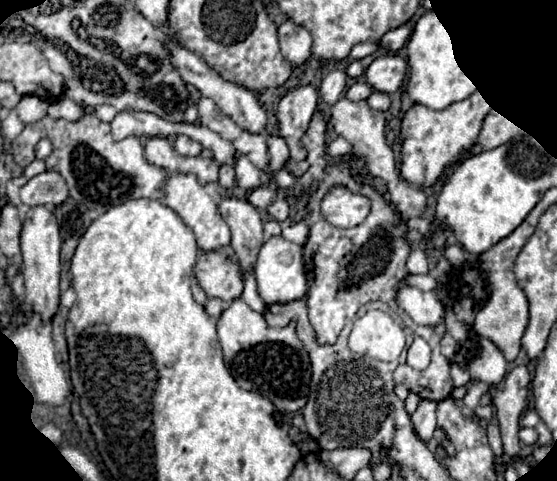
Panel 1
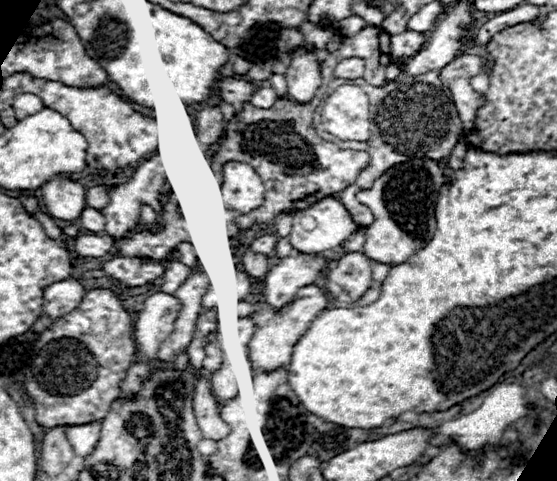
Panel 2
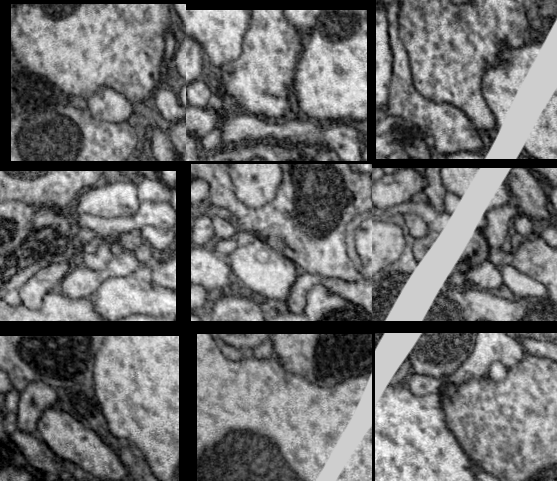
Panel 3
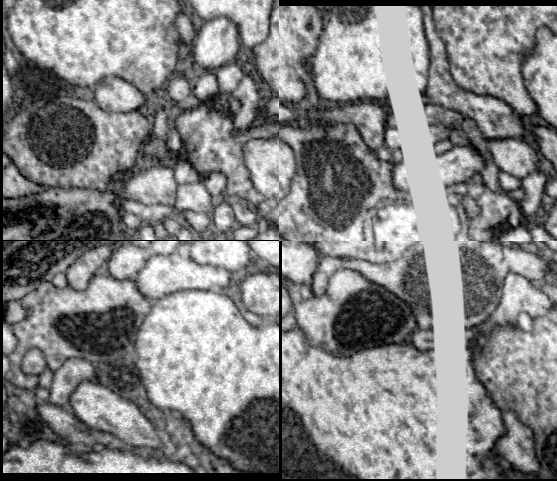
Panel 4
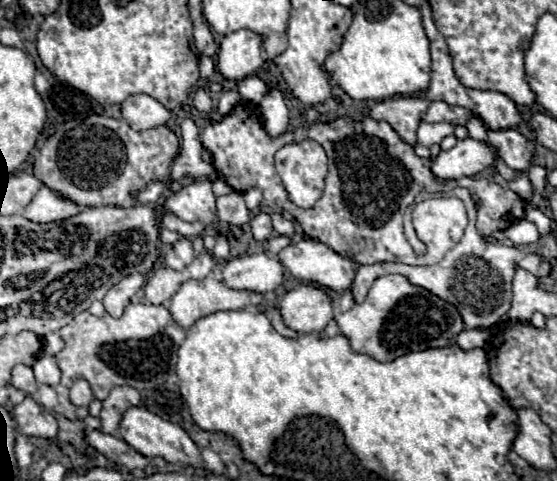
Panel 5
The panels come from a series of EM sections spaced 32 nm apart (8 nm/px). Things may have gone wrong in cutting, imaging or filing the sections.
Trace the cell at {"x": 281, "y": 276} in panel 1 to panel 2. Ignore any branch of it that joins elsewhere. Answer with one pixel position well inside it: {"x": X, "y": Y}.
{"x": 326, "y": 224}

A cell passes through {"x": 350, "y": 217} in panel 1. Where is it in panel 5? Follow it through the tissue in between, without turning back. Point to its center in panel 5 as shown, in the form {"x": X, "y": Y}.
{"x": 302, "y": 165}

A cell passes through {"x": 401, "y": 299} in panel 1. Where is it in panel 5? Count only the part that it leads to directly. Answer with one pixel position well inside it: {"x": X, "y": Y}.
{"x": 465, "y": 160}

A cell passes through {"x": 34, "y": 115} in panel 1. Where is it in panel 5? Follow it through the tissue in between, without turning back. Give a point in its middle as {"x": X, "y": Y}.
{"x": 46, "y": 372}

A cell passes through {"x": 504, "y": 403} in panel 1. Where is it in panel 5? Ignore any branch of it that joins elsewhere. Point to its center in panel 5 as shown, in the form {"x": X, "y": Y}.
{"x": 546, "y": 129}

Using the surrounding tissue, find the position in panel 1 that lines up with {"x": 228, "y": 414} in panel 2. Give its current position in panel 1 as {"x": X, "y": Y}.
{"x": 130, "y": 142}

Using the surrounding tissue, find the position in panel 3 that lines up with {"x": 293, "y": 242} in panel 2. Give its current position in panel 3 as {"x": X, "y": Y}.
{"x": 238, "y": 254}

